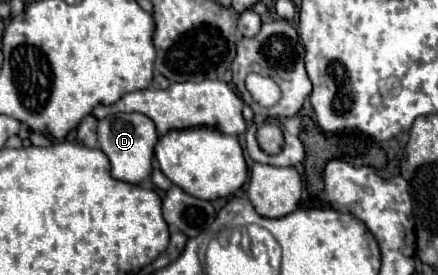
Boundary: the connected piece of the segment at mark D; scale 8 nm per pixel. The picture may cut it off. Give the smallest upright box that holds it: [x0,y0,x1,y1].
[98,112,158,184]

